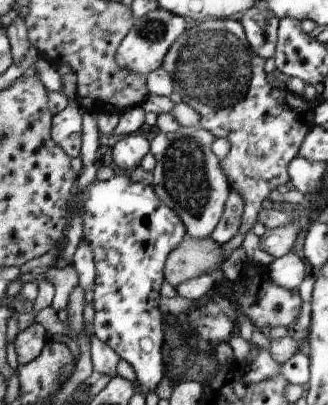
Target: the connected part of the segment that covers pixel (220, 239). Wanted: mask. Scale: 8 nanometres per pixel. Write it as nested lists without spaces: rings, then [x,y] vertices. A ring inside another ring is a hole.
[[[229,191],[220,219],[215,228],[209,233],[209,238],[218,245],[227,242],[236,232],[240,231],[240,218],[243,210],[242,198],[233,191]]]

